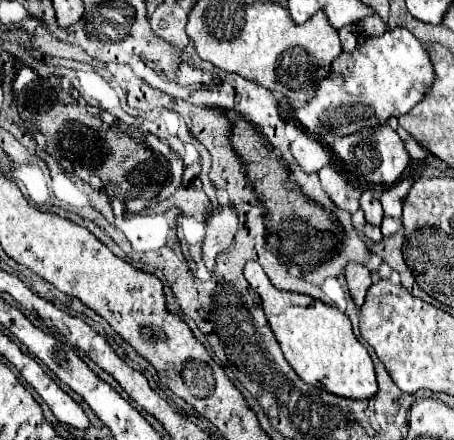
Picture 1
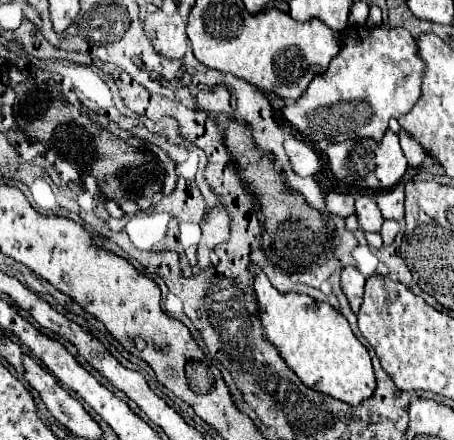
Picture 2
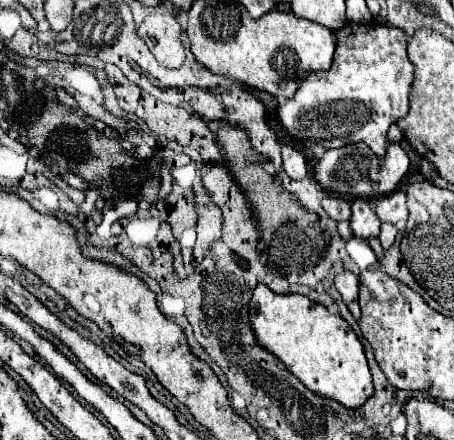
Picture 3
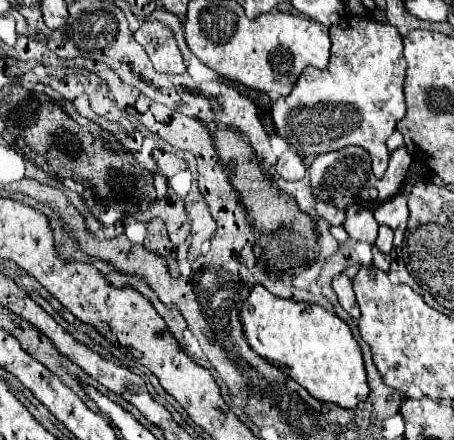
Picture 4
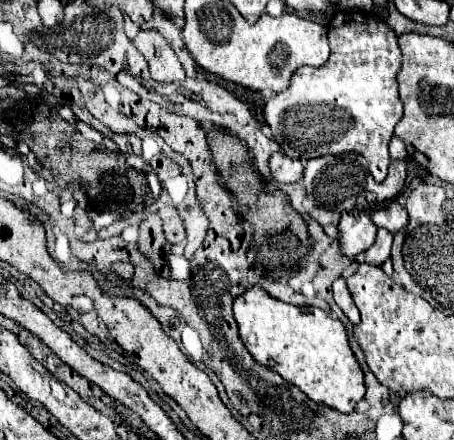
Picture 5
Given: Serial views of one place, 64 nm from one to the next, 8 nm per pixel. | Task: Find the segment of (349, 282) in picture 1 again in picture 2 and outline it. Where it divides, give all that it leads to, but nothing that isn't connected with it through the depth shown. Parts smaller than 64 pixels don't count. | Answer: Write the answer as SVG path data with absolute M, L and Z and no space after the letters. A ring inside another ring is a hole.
M352 266L344 268L342 274L340 274L342 292L346 294L354 314L358 314L358 308L360 308L360 300L362 300L362 294L364 294L364 280L366 278L358 272L358 268L352 268Z

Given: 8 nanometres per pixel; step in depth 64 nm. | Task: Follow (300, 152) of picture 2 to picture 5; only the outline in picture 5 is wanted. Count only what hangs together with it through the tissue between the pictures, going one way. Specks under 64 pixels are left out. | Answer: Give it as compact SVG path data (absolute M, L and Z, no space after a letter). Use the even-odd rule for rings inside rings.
M274 152L270 156L270 172L276 182L300 182L300 176L304 172L304 166L300 160L292 160L284 156L282 152Z

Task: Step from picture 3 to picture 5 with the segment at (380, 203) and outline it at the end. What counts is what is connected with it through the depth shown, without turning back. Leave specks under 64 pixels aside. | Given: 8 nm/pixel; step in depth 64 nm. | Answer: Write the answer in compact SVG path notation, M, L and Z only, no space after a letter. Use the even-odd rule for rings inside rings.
M388 202L386 206L370 212L370 218L378 228L386 228L392 234L408 224L408 214L398 202Z

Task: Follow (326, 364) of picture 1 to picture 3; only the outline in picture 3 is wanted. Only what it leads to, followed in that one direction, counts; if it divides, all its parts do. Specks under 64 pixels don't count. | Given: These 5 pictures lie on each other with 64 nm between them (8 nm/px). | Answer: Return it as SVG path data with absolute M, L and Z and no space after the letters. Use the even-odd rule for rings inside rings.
M258 284L254 288L254 294L248 302L248 314L256 342L272 356L276 356L308 390L316 392L318 396L332 398L346 408L358 408L372 396L374 388L364 348L356 332L348 326L348 322L340 314L330 314L322 304L310 302L306 296L300 294L288 294L288 296L276 294L266 284Z

